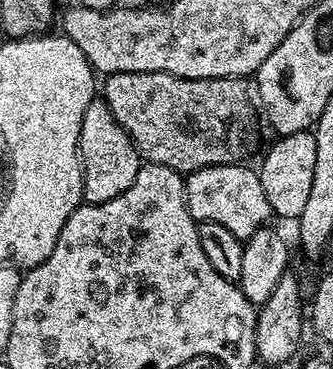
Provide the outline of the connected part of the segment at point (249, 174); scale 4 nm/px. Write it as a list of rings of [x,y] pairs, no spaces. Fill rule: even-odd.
[[[231,163],[228,165],[209,165],[200,171],[185,174],[186,206],[195,221],[211,221],[220,223],[227,231],[232,231],[239,239],[251,237],[257,229],[271,220],[268,195],[264,195],[264,187],[260,183],[257,172],[253,168]]]

